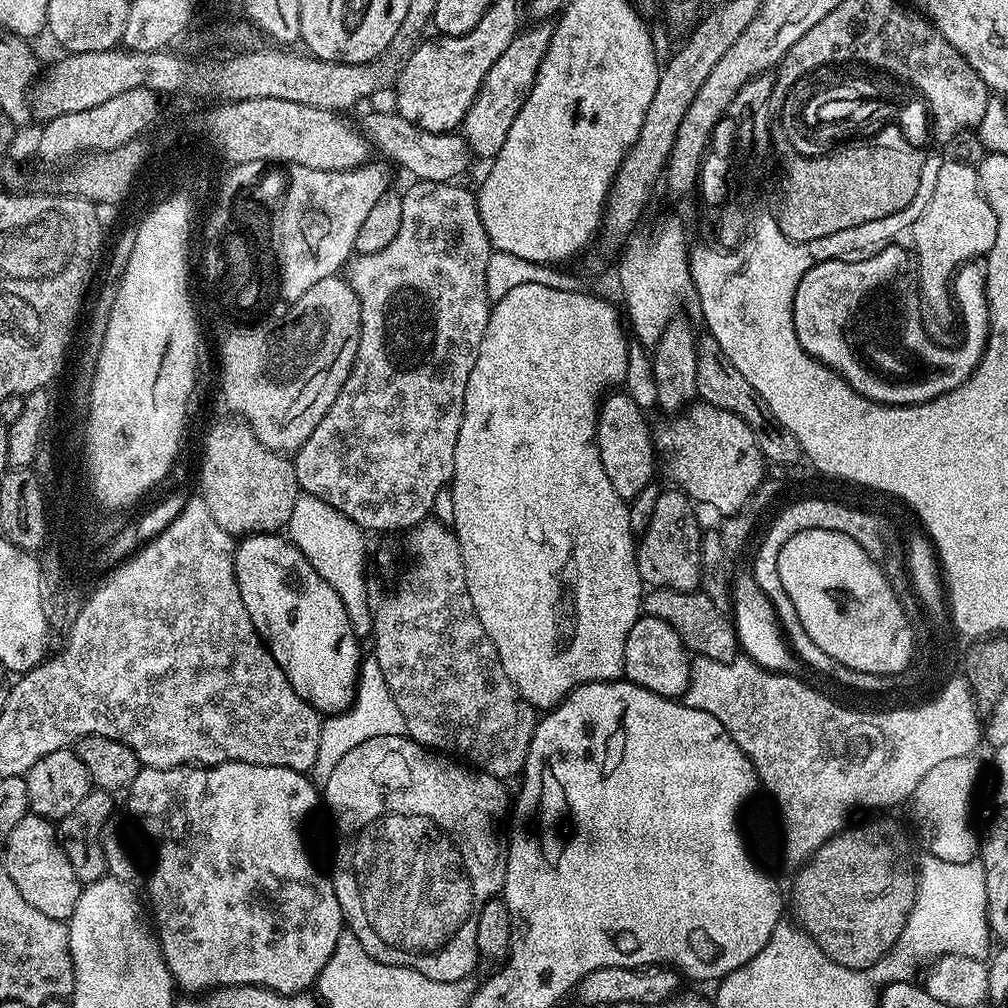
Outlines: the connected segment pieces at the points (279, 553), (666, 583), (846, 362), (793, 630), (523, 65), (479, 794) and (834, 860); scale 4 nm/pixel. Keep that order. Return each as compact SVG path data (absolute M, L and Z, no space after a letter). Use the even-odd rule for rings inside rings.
M257 534L243 537L236 545L236 581L242 602L256 627L256 633L286 674L290 686L321 714L345 712L356 698L362 659L361 641L356 639L342 606L342 598L334 594L334 586L310 566L310 562L291 540L280 534Z
M661 491L654 506L654 518L650 518L636 546L636 565L645 585L678 592L695 592L701 587L702 538L700 540L700 520L695 510L693 501L683 492Z
M893 242L862 262L838 260L815 264L802 276L792 303L795 333L802 348L827 368L834 369L855 392L879 404L886 404L884 384L916 388L916 384L928 384L928 380L940 380L940 376L956 372L957 385L976 369L976 364L964 364L968 360L968 343L964 339L956 348L948 348L952 346L941 346L924 329L914 264L909 249L899 246Z
M810 494L807 503L797 504L795 508L789 508L788 512L780 517L776 527L772 529L768 541L762 542L760 547L756 549L754 559L750 564L750 574L758 582L758 586L766 594L769 602L772 603L772 609L776 611L776 619L779 620L781 629L797 661L801 665L809 664L813 668L813 673L829 671L833 675L839 676L841 680L846 680L851 684L860 684L860 688L864 688L864 672L855 672L842 666L842 662L830 658L830 654L826 654L826 650L818 650L818 646L814 646L814 638L810 638L810 634L806 634L806 626L802 626L802 622L796 620L794 602L790 602L786 590L782 590L782 582L776 573L776 559L782 546L786 546L786 542L790 542L790 538L794 538L794 534L815 528L833 528L836 532L849 533L854 538L854 542L860 540L858 546L862 546L862 550L866 554L870 554L870 558L874 561L901 561L902 556L899 551L888 552L883 549L884 544L880 544L880 536L876 536L876 524L872 524L872 520L868 520L868 516L863 516L859 512L851 512L848 508L837 507L836 504L830 503L828 498L817 500L814 494Z
M540 22L532 27L536 28L525 27L517 32L506 54L502 54L498 62L490 66L490 74L486 74L470 110L464 115L463 135L472 149L473 157L480 159L481 156L484 162L491 161L498 154L498 150L502 150L502 142L506 142L506 134L510 134L510 126L514 126L514 118L518 118L534 86L538 66L542 66L542 58L546 56L546 50L550 46L553 25Z
M407 735L370 738L362 742L362 746L354 746L350 754L342 754L338 766L330 770L330 778L322 785L322 800L323 803L324 800L328 803L328 808L332 811L332 824L336 827L336 857L332 860L330 875L334 890L338 894L338 906L342 906L347 931L354 933L358 942L362 942L370 958L390 966L413 968L418 974L434 982L458 982L473 975L471 972L475 970L476 964L478 965L478 914L482 914L482 906L486 906L486 902L501 895L506 878L508 853L506 840L500 837L499 820L503 818L507 808L509 811L510 796L508 800L508 792L504 788L507 788L505 781L497 776L437 754Z
M868 820L865 824L855 824L830 838L797 871L800 873L792 884L790 912L792 908L796 915L795 923L807 936L814 938L826 958L838 962L838 966L863 970L872 968L898 942L916 901L918 860L912 857L912 844L902 825L892 820L880 820L877 824Z

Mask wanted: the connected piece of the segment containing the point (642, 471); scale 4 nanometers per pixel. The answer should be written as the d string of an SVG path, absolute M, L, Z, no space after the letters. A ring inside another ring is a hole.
M616 390L605 395L596 413L596 445L610 478L610 486L618 490L625 502L631 502L646 485L653 483L652 471L658 468L658 457L654 447L654 432L648 429L645 409L640 408L627 391Z

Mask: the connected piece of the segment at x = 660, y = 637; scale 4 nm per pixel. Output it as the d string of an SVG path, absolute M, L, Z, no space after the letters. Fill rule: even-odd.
M641 615L626 637L624 655L624 676L631 683L642 686L659 696L669 698L683 697L688 683L692 681L692 660L678 634L662 618Z

